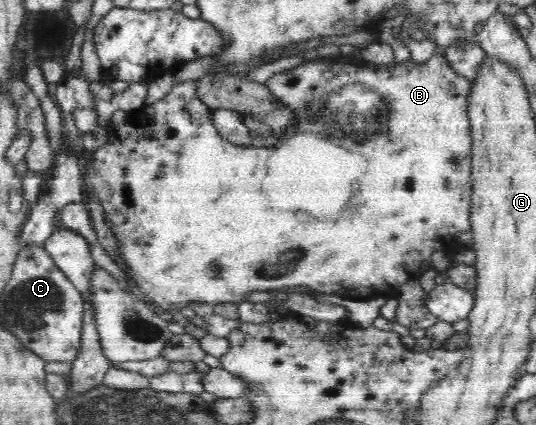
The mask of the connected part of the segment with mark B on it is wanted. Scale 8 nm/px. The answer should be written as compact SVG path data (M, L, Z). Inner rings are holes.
M432 54L428 60L419 63L409 58L406 62L374 64L368 66L360 60L343 60L342 55L332 56L329 61L305 61L301 65L276 73L264 82L274 99L282 107L288 108L292 119L277 144L264 144L264 147L232 144L220 136L216 127L210 126L209 112L193 96L193 85L176 85L166 98L145 109L148 113L145 124L125 124L114 127L108 138L109 142L94 152L92 166L84 174L86 195L95 195L101 201L105 215L111 217L111 224L116 226L116 237L121 246L124 261L128 264L129 276L137 282L131 288L145 302L150 299L161 308L188 311L189 302L234 303L240 305L242 299L252 291L279 291L294 286L307 286L318 294L343 300L376 300L376 296L387 300L400 292L400 287L410 281L418 281L424 262L432 258L434 252L444 252L454 264L453 256L470 250L460 241L460 234L473 234L471 223L472 206L472 157L470 123L467 115L468 90L470 80L456 72L450 61L442 54ZM286 252L294 254L286 260Z

